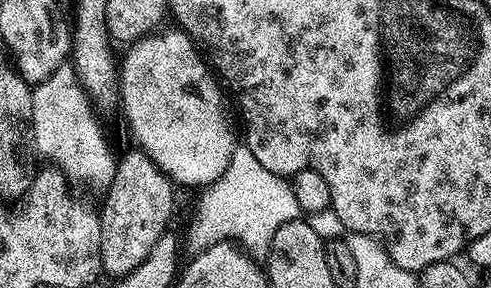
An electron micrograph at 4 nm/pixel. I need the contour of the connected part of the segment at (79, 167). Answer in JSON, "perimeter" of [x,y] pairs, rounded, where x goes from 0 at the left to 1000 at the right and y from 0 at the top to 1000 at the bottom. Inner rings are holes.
{"perimeter":[[[128,222],[106,264],[75,288],[65,313],[65,507],[79,538],[96,549],[104,580],[116,583],[145,635],[185,646],[212,667],[228,639],[236,587],[236,542],[224,528],[200,444],[183,344],[167,313],[141,226]]]}

